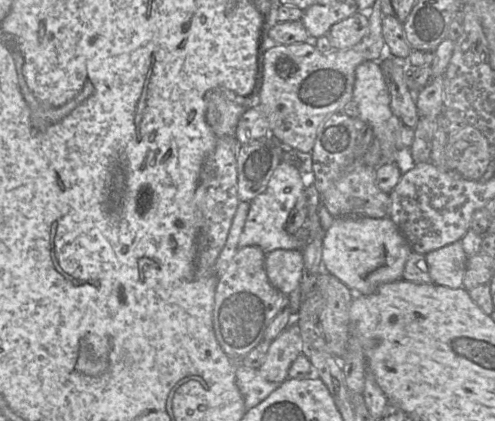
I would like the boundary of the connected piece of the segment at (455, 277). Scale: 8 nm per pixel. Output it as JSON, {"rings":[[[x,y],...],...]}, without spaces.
{"rings":[[[461,240],[428,252],[425,260],[432,283],[463,287],[467,259]]]}

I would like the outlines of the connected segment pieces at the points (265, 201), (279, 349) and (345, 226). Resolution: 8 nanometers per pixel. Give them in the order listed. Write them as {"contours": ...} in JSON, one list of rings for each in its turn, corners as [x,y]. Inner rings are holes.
{"contours":[[[[281,159],[274,170],[268,185],[261,194],[255,197],[249,206],[243,230],[240,234],[237,248],[256,245],[265,254],[276,249],[298,249],[303,250],[301,240],[296,235],[290,235],[285,230],[289,213],[295,206],[299,196],[304,190],[303,176],[296,166]]],[[[291,323],[271,342],[258,370],[266,380],[281,384],[288,378],[290,366],[301,353],[300,331],[295,323]]],[[[387,216],[338,217],[324,231],[322,270],[335,276],[354,294],[369,295],[380,285],[403,279],[403,270],[413,250]]]]}

